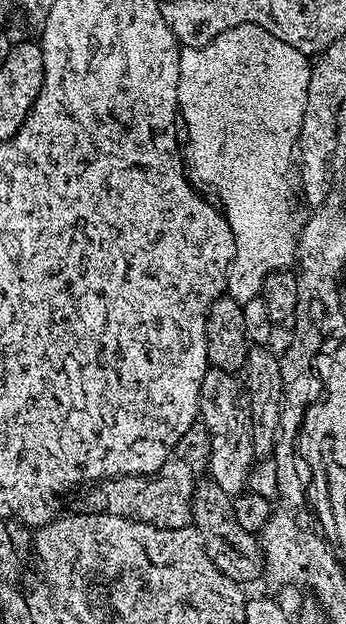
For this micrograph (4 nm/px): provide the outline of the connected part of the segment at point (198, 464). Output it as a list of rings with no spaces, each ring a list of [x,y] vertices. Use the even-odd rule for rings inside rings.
[[[203,424],[182,432],[182,440],[174,444],[170,456],[152,474],[123,474],[117,478],[103,479],[83,491],[83,509],[90,514],[122,516],[142,524],[167,530],[177,530],[192,521],[191,502],[198,480],[205,477],[210,460],[210,436]]]

